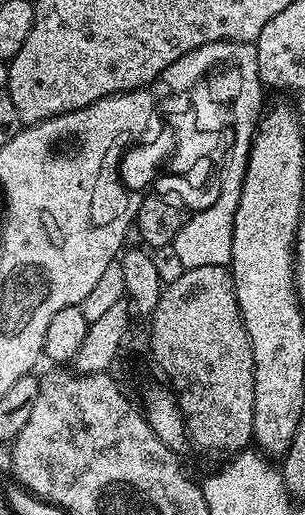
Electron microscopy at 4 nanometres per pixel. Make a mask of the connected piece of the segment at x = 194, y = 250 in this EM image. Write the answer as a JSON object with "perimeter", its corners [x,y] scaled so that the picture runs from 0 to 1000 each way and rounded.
{"perimeter":[[[790,258],[770,276],[770,297],[744,309],[738,336],[715,340],[718,373],[705,388],[669,410],[652,410],[639,419],[603,423],[593,452],[580,452],[567,474],[574,503],[590,520],[656,518],[659,515],[725,515],[744,518],[764,491],[764,429],[777,414],[777,398],[790,390],[790,367],[810,334],[810,309],[823,303],[826,264]]]}

